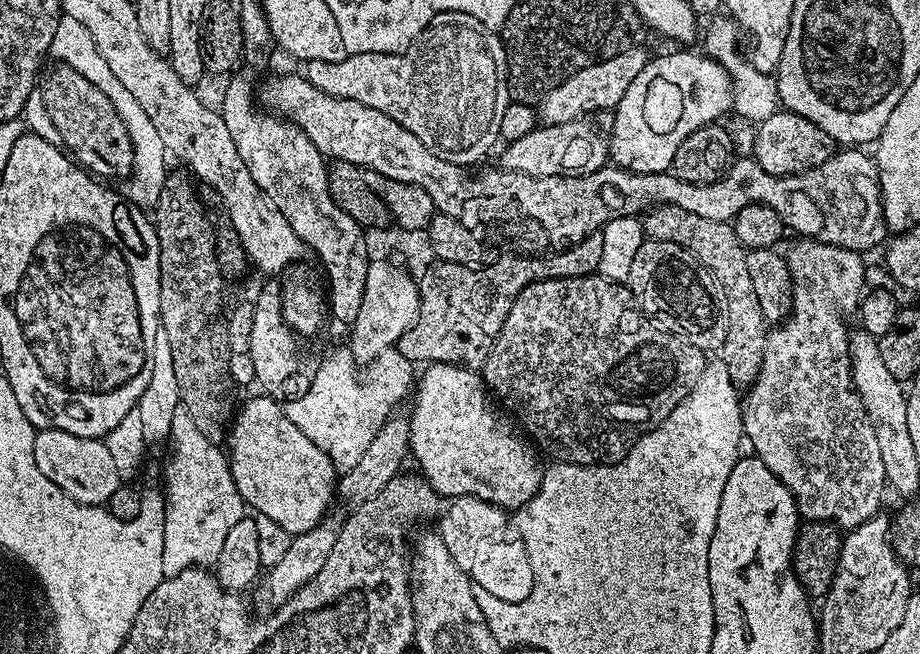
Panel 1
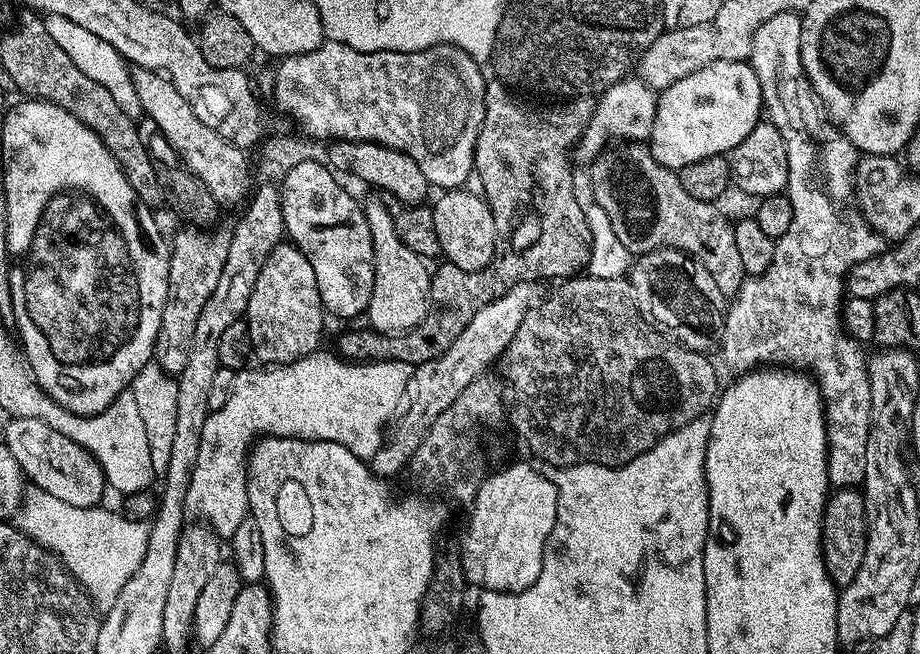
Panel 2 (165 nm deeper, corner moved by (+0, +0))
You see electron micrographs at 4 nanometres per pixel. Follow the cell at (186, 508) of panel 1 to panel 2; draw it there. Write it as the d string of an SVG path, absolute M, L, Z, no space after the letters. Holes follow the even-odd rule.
M317 350L289 364L245 367L236 372L226 406L209 411L198 442L198 458L190 474L184 506L189 517L203 522L221 538L231 538L234 530L249 519L248 511L248 454L257 438L293 436L296 440L325 440L338 442L358 459L371 461L372 455L384 442L386 425L396 412L406 390L409 365L387 360L377 364L349 362L339 355Z

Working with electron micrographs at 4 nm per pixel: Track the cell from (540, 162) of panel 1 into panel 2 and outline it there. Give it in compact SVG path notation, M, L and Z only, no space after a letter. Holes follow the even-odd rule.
M625 78L601 92L596 109L574 149L574 156L588 166L613 142L644 142L651 137L656 117L657 93L639 78Z

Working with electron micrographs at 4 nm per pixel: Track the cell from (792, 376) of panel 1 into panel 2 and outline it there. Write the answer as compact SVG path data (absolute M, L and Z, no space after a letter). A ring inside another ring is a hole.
M783 12L758 26L758 30L752 39L752 54L750 63L754 74L758 74L758 82L762 86L762 98L764 99L763 111L767 119L782 134L782 142L786 142L786 162L788 163L788 187L786 195L790 198L790 206L794 206L794 219L790 221L790 230L782 234L782 238L775 240L776 249L770 266L760 276L748 276L736 294L731 297L724 314L724 330L720 334L718 349L724 355L724 360L736 371L743 374L761 366L791 366L796 370L803 370L811 374L820 388L820 399L824 401L824 421L828 431L828 483L833 489L854 488L863 485L866 474L866 438L870 434L870 380L868 378L868 364L866 352L860 349L860 344L855 335L842 330L842 305L846 299L846 277L849 270L856 264L866 262L866 258L874 258L885 251L886 241L884 237L876 235L876 232L868 224L867 218L862 215L859 207L854 206L854 173L858 153L854 145L846 139L839 128L828 119L821 103L816 99L810 82L804 76L802 66L802 19L795 12Z

